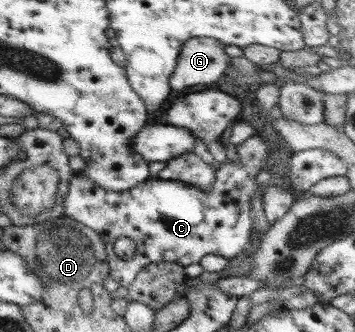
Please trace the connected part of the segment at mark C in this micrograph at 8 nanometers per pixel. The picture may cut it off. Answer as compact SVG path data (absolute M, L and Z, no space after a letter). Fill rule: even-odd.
M257 133L248 137L246 141L238 143L235 149L238 154L238 164L235 161L222 162L214 171L212 188L206 192L182 181L159 180L158 178L144 180L124 192L105 191L96 187L81 172L74 172L68 179L68 192L63 202L63 217L84 225L98 235L104 244L105 255L108 258L107 275L124 288L134 280L142 267L149 264L166 262L185 267L190 264L198 264L200 259L208 254L218 255L226 260L236 258L250 245L249 243L255 235L249 217L249 202L251 194L258 189L254 178L258 172L267 168L270 154L266 143ZM119 237L130 239L136 246L135 255L131 259L125 261L112 255L111 246Z

